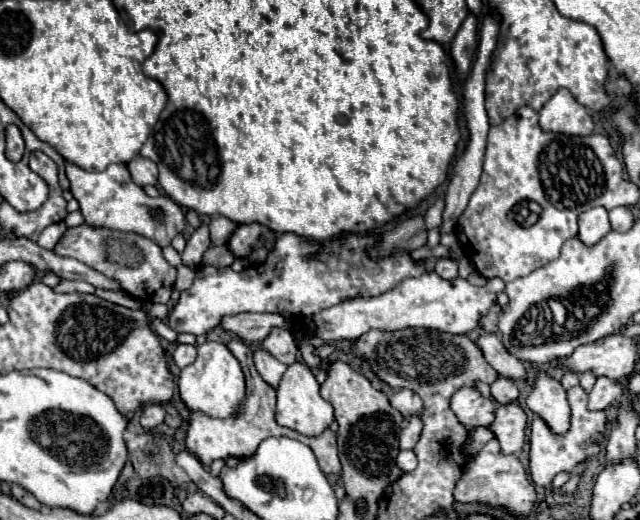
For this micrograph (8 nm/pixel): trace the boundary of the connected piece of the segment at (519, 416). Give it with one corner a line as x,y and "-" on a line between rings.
504,404
496,408
496,420
490,426
496,434
500,448
504,454
518,454
524,446
524,430
526,430
526,412
516,404

